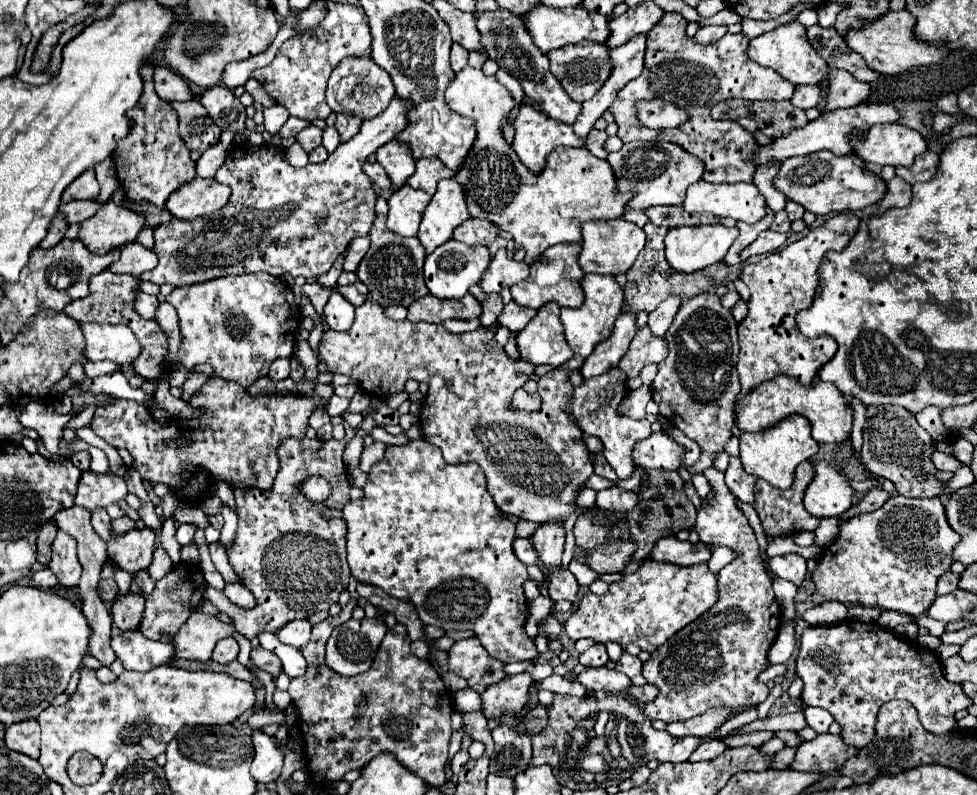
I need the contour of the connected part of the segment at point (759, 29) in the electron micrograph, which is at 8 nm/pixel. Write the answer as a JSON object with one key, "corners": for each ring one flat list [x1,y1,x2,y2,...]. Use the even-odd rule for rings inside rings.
{"corners":[[797,4,793,10,779,16,775,20,761,21,754,20,750,18,743,18,741,21,742,33,746,35,749,39,755,38,761,34,769,32,781,25,791,22,797,14,801,13,806,9,815,9,817,6,814,4]]}

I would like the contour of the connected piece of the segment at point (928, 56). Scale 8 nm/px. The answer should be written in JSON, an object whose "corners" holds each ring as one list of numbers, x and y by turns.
{"corners":[[907,10,885,12,877,20,861,24,861,28,849,28,845,34,845,42,853,52,863,56,863,60,871,70,875,70,877,74,891,74,891,76,901,74,909,68,935,64,943,56,947,56,945,48,935,48,919,40,913,40,913,22,915,18]]}

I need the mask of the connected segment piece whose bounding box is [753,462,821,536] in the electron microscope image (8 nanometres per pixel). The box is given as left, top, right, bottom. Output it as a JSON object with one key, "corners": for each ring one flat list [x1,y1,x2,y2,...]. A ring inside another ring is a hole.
{"corners":[[801,462,797,466,793,486,787,488,787,490,779,490,779,488,773,488,771,484,767,484,765,480,757,480,753,508,757,510,767,536,779,536,779,534,795,536,797,532,803,532,803,530,809,530,809,532,817,530,817,526,821,524,821,518,809,516,807,510,805,510,805,506,803,506,803,492,807,490,807,486,809,486,811,480,813,480,813,464,811,462]]}

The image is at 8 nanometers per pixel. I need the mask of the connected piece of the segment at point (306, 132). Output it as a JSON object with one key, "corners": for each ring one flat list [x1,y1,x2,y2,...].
{"corners":[[307,126,297,134,297,142,303,146,305,152,313,152,313,148,317,148,321,144,321,134,323,134,321,128]]}

